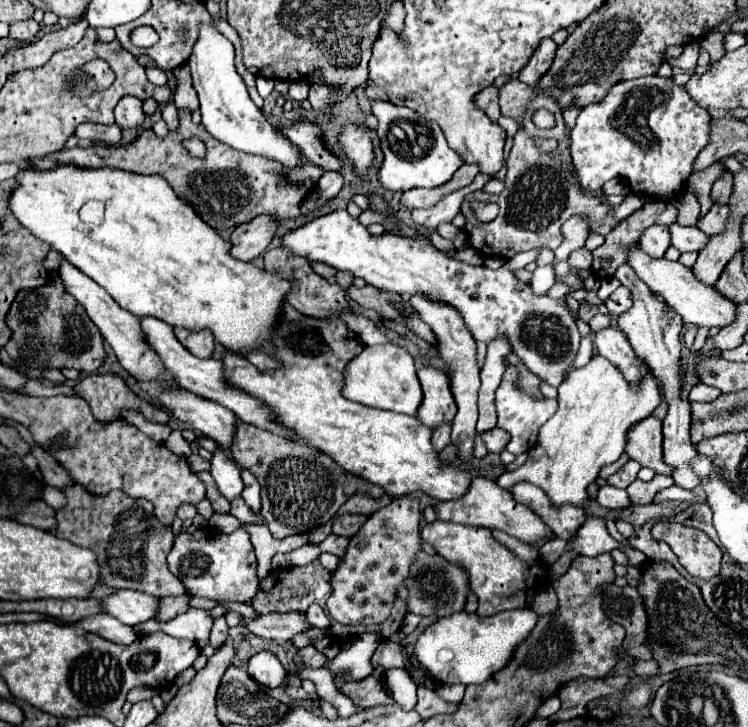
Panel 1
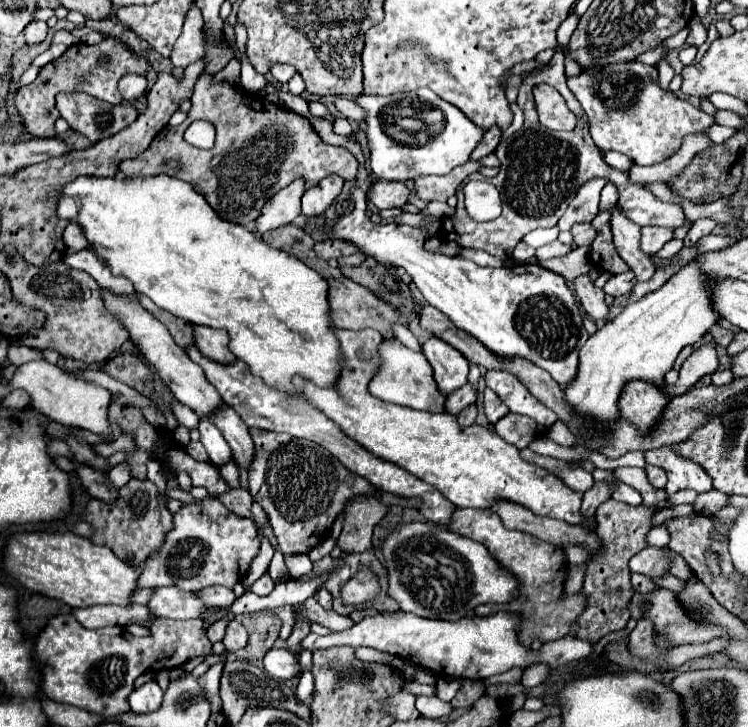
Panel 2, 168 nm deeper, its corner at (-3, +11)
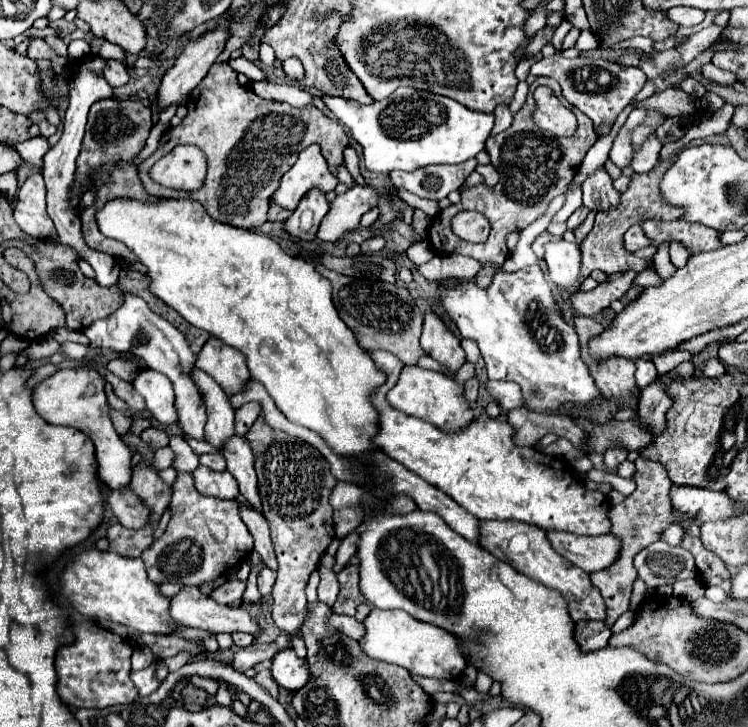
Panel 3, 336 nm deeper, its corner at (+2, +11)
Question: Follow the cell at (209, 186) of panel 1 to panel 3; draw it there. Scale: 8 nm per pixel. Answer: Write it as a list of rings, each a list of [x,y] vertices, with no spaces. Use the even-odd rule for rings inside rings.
[[[214,63],[192,93],[188,115],[178,127],[170,127],[162,133],[156,153],[138,165],[138,177],[148,195],[190,197],[200,201],[216,221],[234,227],[250,227],[248,221],[254,219],[262,207],[266,221],[270,197],[278,189],[282,175],[296,163],[300,151],[312,143],[324,145],[324,159],[328,161],[332,175],[338,175],[338,167],[344,163],[342,151],[348,145],[348,137],[338,121],[326,117],[314,105],[296,109],[288,103],[266,101],[250,87],[238,85],[236,71],[228,63]],[[188,143],[196,145],[208,159],[204,185],[198,191],[178,191],[154,183],[148,177],[148,169],[176,145]]]

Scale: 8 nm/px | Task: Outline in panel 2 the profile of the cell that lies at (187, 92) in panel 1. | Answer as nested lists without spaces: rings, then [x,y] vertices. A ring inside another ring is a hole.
[[[193,1],[191,9],[185,15],[183,33],[177,39],[177,43],[173,47],[173,53],[171,53],[171,63],[175,67],[187,67],[187,65],[199,61],[205,55],[201,29],[203,29],[203,15],[199,13],[199,7]]]

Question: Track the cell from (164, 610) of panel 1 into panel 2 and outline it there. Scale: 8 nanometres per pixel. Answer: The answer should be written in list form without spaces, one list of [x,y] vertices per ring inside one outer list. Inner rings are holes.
[[[219,585],[203,589],[203,591],[199,591],[199,595],[201,595],[201,599],[203,599],[207,605],[211,605],[211,607],[219,607],[219,609],[229,607],[229,605],[237,599],[235,593],[233,593],[233,589],[219,587]]]

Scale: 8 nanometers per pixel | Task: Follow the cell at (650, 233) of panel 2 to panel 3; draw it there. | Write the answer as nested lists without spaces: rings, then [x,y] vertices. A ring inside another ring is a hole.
[[[632,225],[626,233],[624,233],[624,247],[628,251],[638,251],[638,249],[644,249],[650,245],[650,239],[642,233],[642,227],[640,225]]]

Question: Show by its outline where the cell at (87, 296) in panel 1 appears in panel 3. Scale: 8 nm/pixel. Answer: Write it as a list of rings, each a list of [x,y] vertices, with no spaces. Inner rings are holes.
[[[194,367],[190,377],[206,405],[206,415],[208,415],[206,439],[210,445],[220,449],[222,443],[230,435],[234,435],[234,409],[228,403],[228,397],[222,391],[222,387],[216,385],[216,381],[210,375],[206,375],[202,369]]]

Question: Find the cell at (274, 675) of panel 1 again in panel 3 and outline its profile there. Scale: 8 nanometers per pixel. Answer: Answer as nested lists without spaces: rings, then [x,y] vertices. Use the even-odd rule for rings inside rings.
[[[292,649],[280,651],[272,659],[270,673],[272,673],[274,681],[280,687],[288,689],[288,691],[298,691],[298,689],[302,689],[310,681],[310,671],[308,671],[306,659],[296,657],[296,653]]]

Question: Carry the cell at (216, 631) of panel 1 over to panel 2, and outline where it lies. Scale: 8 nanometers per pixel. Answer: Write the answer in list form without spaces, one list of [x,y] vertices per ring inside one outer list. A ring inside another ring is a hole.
[[[235,619],[229,621],[227,633],[223,637],[223,643],[227,647],[227,653],[233,653],[233,651],[245,647],[247,645],[247,631],[245,631],[245,627],[239,621],[235,621]]]

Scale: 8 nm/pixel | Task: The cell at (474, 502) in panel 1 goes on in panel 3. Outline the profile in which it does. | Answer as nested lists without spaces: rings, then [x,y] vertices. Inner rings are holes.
[[[546,531],[546,537],[562,557],[586,573],[610,567],[620,549],[620,541],[608,533],[602,537],[578,537],[572,533]]]

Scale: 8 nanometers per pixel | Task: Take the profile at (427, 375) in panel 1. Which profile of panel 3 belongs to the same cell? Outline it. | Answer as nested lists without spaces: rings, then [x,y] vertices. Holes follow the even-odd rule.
[[[434,313],[424,315],[420,347],[426,351],[426,355],[444,365],[448,375],[454,375],[466,361],[464,351],[460,347],[460,339],[452,335]]]

